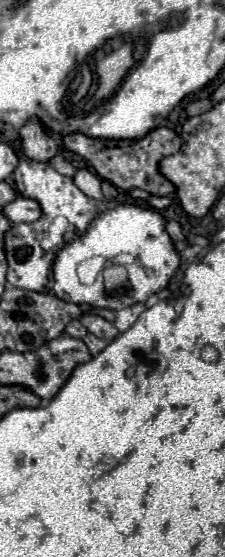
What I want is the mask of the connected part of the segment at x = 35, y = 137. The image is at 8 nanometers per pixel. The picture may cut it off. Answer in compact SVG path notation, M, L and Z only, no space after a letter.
M30 117L26 121L26 125L20 129L20 137L24 155L34 161L48 161L58 153L58 139L50 135L48 127L38 117Z

